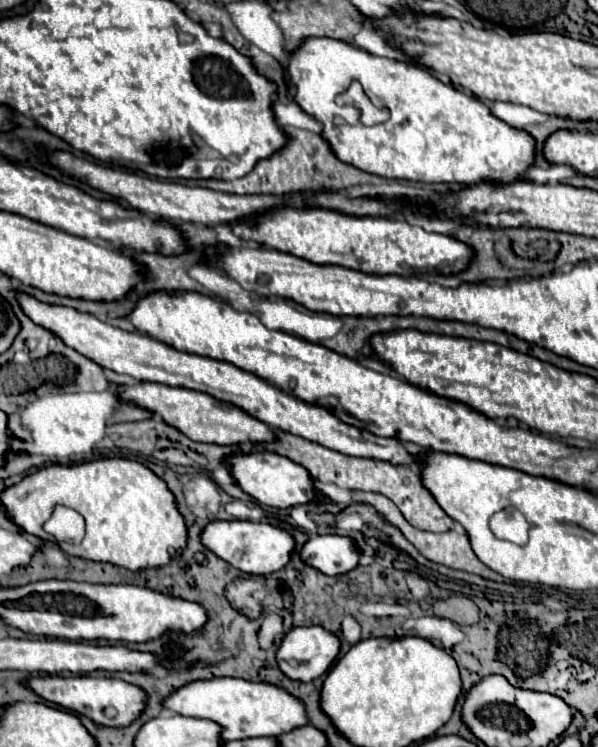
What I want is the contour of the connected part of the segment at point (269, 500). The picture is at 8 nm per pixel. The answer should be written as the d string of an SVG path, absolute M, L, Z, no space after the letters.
M256 452L256 454L242 454L232 456L228 460L230 472L238 486L256 498L260 504L272 506L272 508L290 508L298 504L316 502L318 490L314 488L314 478L308 474L308 470L276 452Z

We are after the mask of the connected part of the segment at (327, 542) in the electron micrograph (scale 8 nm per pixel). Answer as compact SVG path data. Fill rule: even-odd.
M314 536L300 550L300 560L326 576L350 572L358 566L360 556L356 544L344 536Z

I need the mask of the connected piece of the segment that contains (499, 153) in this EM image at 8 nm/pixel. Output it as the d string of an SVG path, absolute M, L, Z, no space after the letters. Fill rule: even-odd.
M308 38L292 56L290 68L292 84L296 92L292 98L304 112L314 116L318 122L324 124L322 136L330 142L332 150L342 162L348 162L364 172L378 174L384 178L398 178L398 180L416 180L416 182L456 182L474 186L480 182L492 184L508 184L518 180L526 174L536 158L536 140L522 128L514 128L504 120L496 118L490 108L478 100L476 96L456 90L450 84L440 82L434 74L424 68L380 58L350 46L348 42L334 40L334 38ZM352 80L358 80L364 86L364 92L372 98L376 106L386 106L390 110L390 120L376 126L366 126L360 122L360 110L354 106L338 106L334 102L336 94L346 90Z

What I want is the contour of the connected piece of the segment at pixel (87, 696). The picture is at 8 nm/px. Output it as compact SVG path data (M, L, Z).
M34 676L26 680L26 686L40 698L54 702L66 710L88 716L104 726L128 726L146 706L144 690L116 678L92 678L92 676Z

